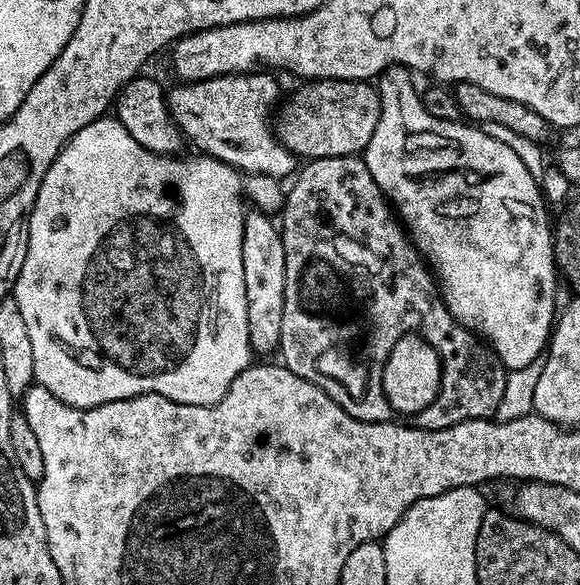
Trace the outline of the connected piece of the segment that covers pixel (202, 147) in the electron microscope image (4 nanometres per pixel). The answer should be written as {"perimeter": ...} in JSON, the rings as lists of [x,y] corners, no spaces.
{"perimeter":[[[243,73],[240,75],[217,75],[211,79],[201,79],[195,83],[179,82],[179,87],[169,88],[166,104],[182,130],[187,144],[195,143],[197,150],[203,156],[219,159],[230,167],[236,167],[243,173],[252,175],[271,175],[279,181],[293,176],[296,171],[294,162],[296,156],[283,143],[278,142],[275,128],[272,126],[272,112],[279,102],[278,83],[273,79],[273,74]]]}

